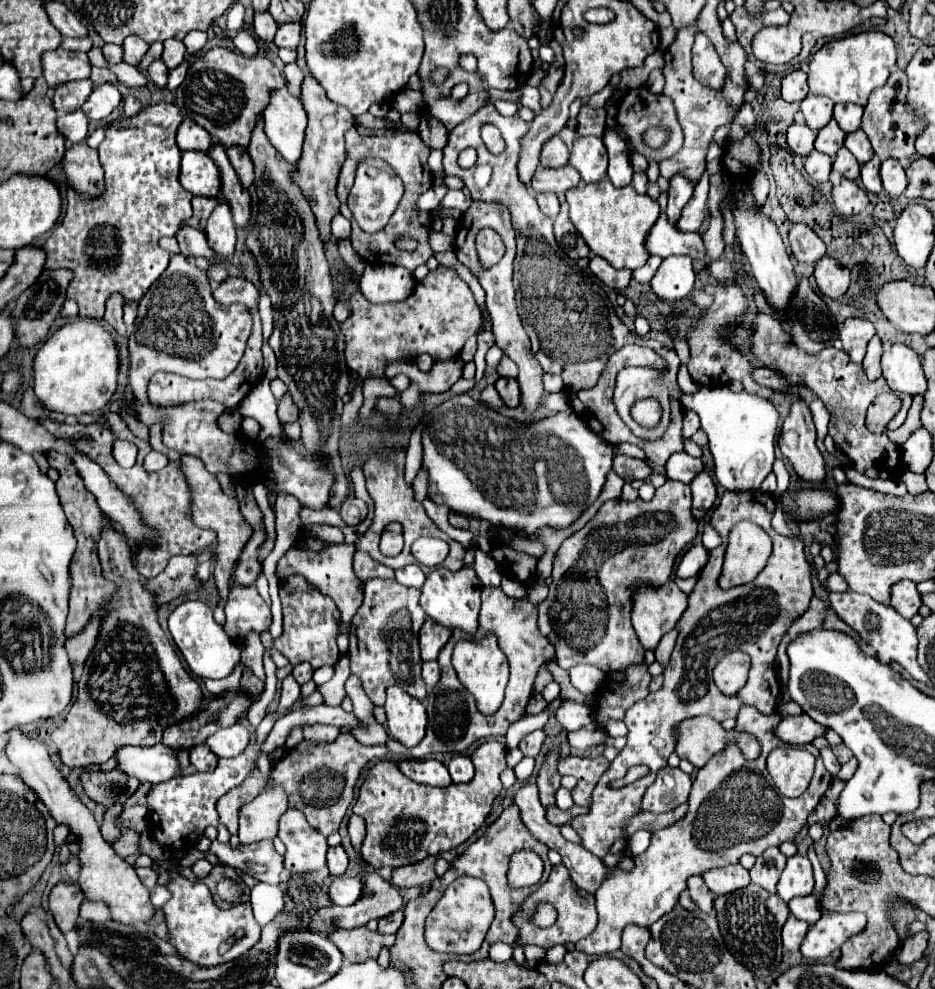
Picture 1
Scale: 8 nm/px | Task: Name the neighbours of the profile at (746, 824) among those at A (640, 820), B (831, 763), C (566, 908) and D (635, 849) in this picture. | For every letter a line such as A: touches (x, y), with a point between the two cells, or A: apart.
A: touches (673, 822)
B: touches (824, 765)
C: touches (597, 921)
D: touches (646, 847)

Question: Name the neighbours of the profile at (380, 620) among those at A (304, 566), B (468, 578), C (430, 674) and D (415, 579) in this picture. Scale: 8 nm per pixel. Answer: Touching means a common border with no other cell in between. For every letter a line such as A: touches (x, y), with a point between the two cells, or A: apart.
A: touches (359, 606)
B: touches (420, 604)
C: touches (422, 677)
D: touches (406, 586)

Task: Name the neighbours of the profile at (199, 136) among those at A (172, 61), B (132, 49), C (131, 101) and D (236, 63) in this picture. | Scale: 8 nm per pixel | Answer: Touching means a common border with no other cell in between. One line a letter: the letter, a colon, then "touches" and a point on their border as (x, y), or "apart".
A: apart
B: apart
C: apart
D: touches (201, 126)

